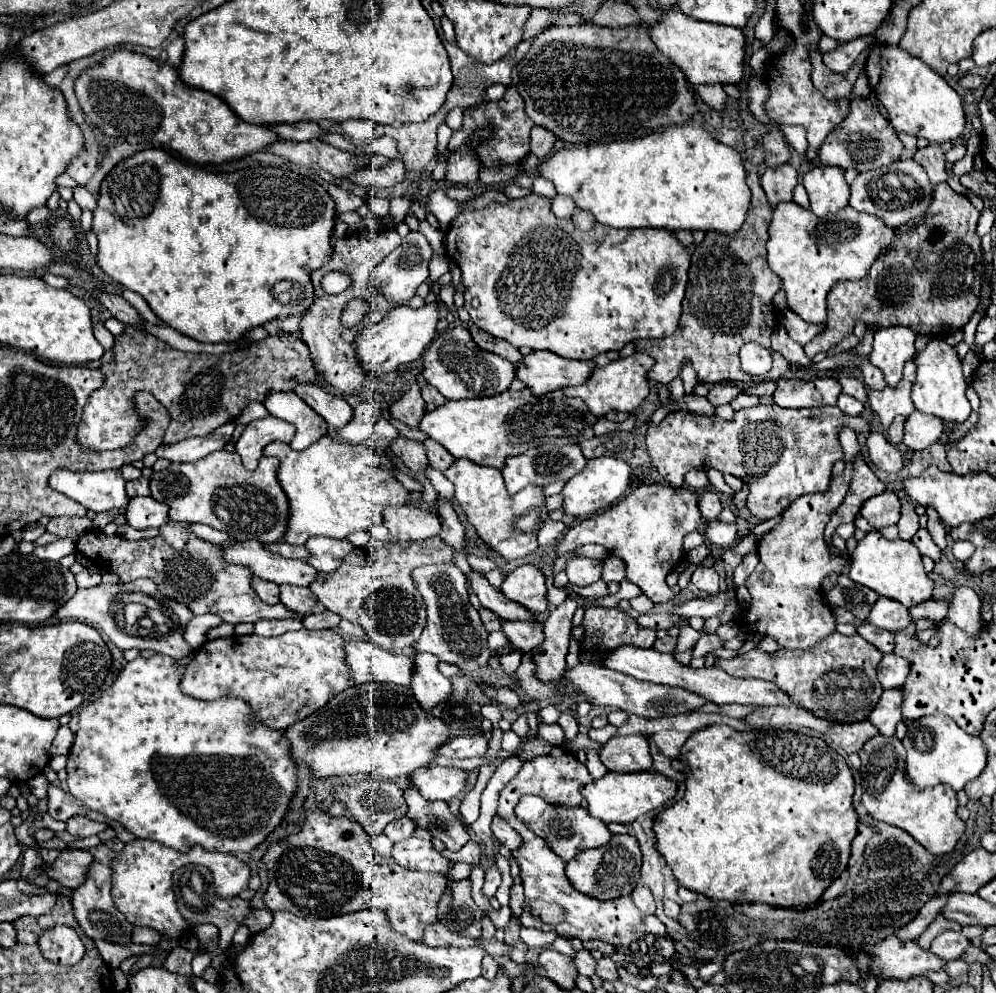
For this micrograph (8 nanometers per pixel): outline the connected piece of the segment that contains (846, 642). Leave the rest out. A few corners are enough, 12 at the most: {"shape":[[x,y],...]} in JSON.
{"shape":[[833,632],[811,650],[759,648],[717,666],[773,682],[829,722],[867,720],[875,646]]}

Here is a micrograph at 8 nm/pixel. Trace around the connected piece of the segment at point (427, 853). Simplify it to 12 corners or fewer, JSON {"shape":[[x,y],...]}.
{"shape":[[429,840],[393,844],[391,856],[409,870],[449,876],[451,862]]}

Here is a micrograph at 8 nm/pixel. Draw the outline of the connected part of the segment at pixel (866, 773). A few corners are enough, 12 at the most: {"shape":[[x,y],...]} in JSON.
{"shape":[[897,736],[867,740],[861,802],[931,854],[965,832],[947,784],[917,788]]}

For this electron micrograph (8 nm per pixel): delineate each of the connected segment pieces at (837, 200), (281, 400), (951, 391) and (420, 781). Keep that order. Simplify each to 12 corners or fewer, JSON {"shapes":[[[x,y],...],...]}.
{"shapes":[[[815,166],[803,174],[815,216],[849,202],[839,168]],[[267,392],[271,416],[297,428],[295,450],[327,432],[327,422],[295,392]],[[931,340],[915,356],[913,404],[965,422],[967,380],[953,346]],[[419,768],[409,778],[427,800],[451,800],[467,784],[459,768]]]}

